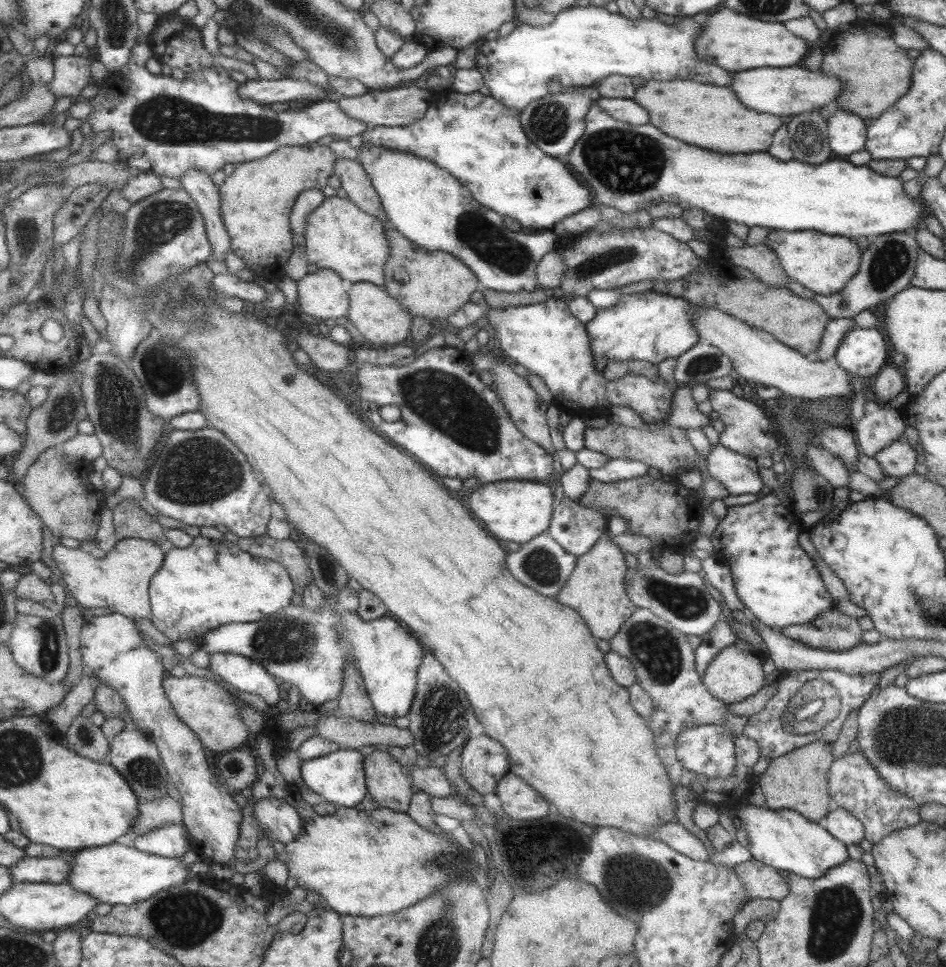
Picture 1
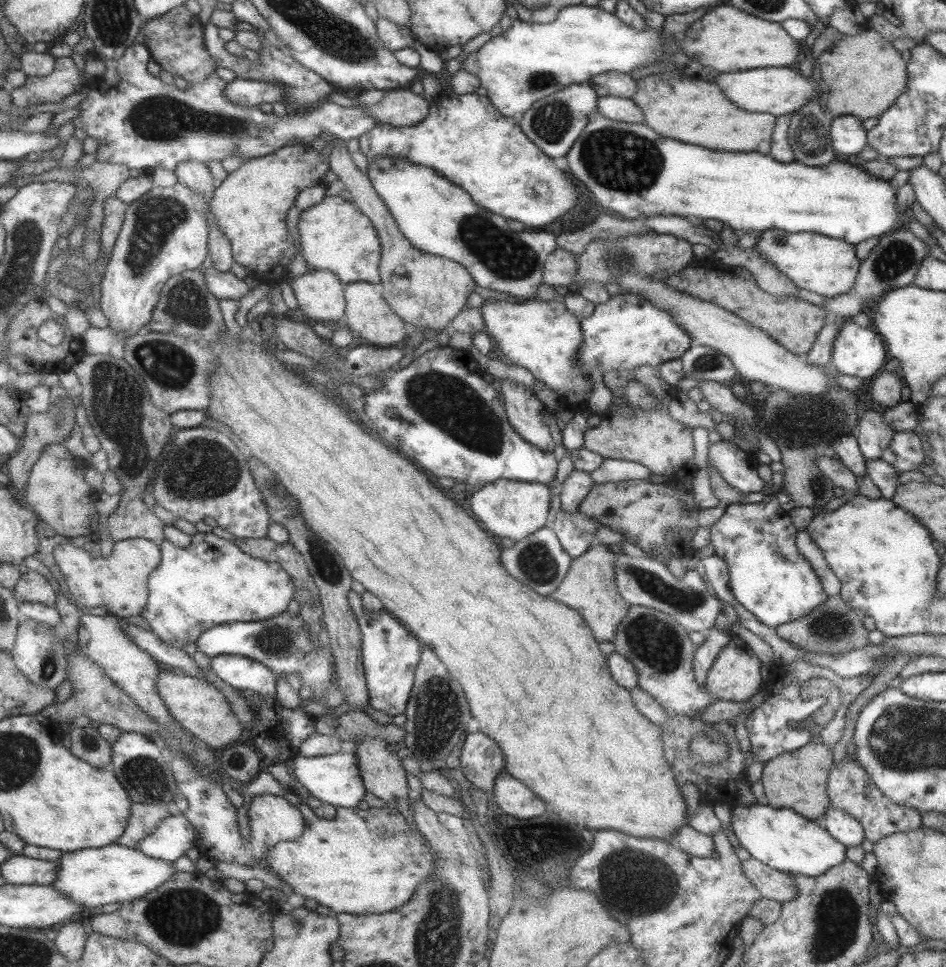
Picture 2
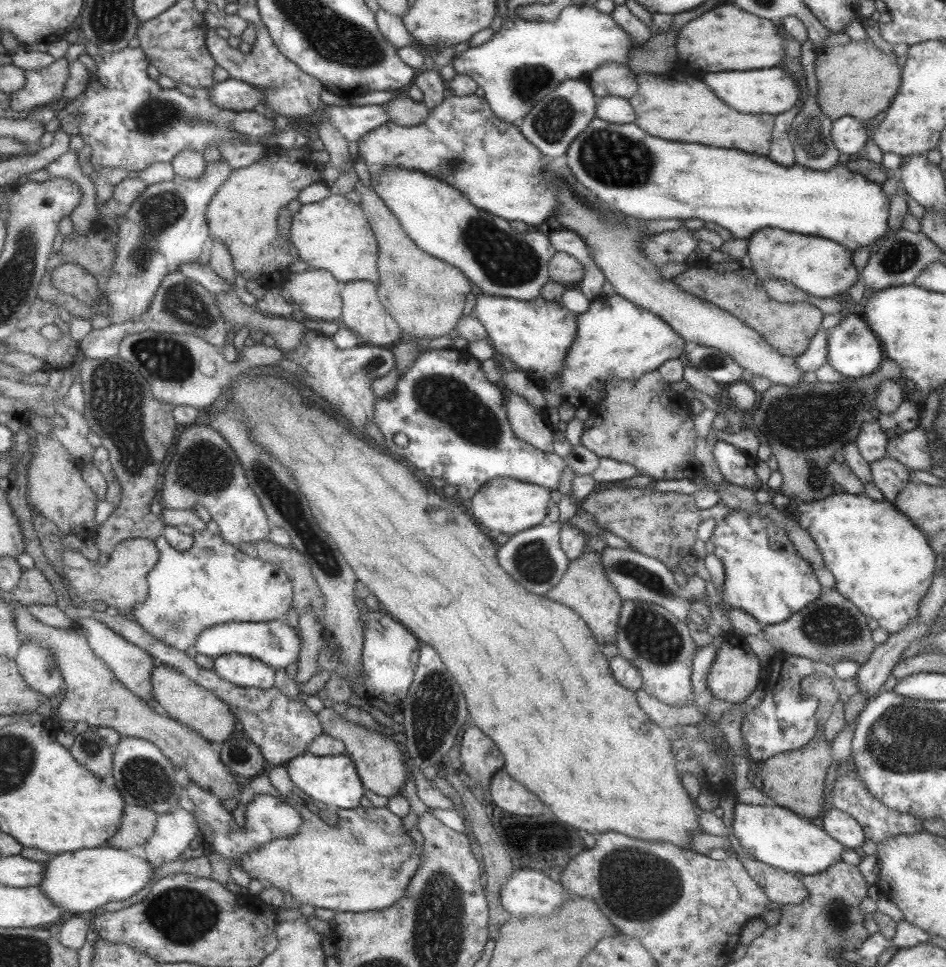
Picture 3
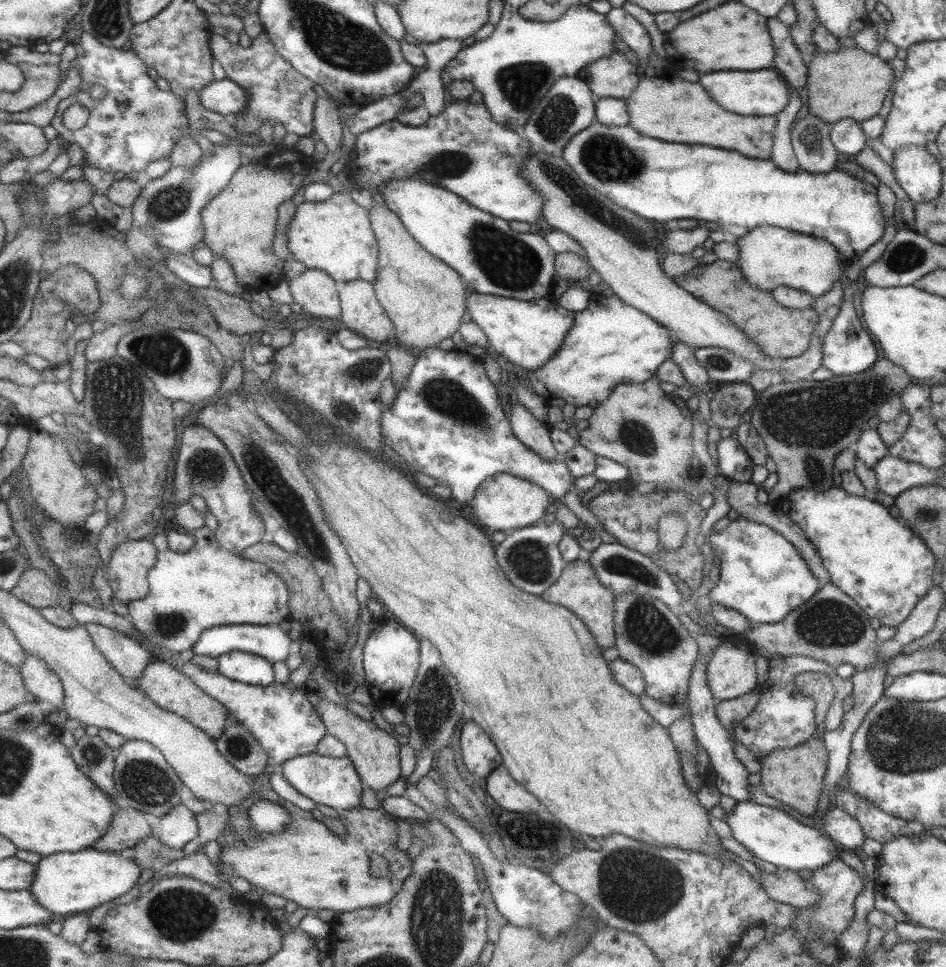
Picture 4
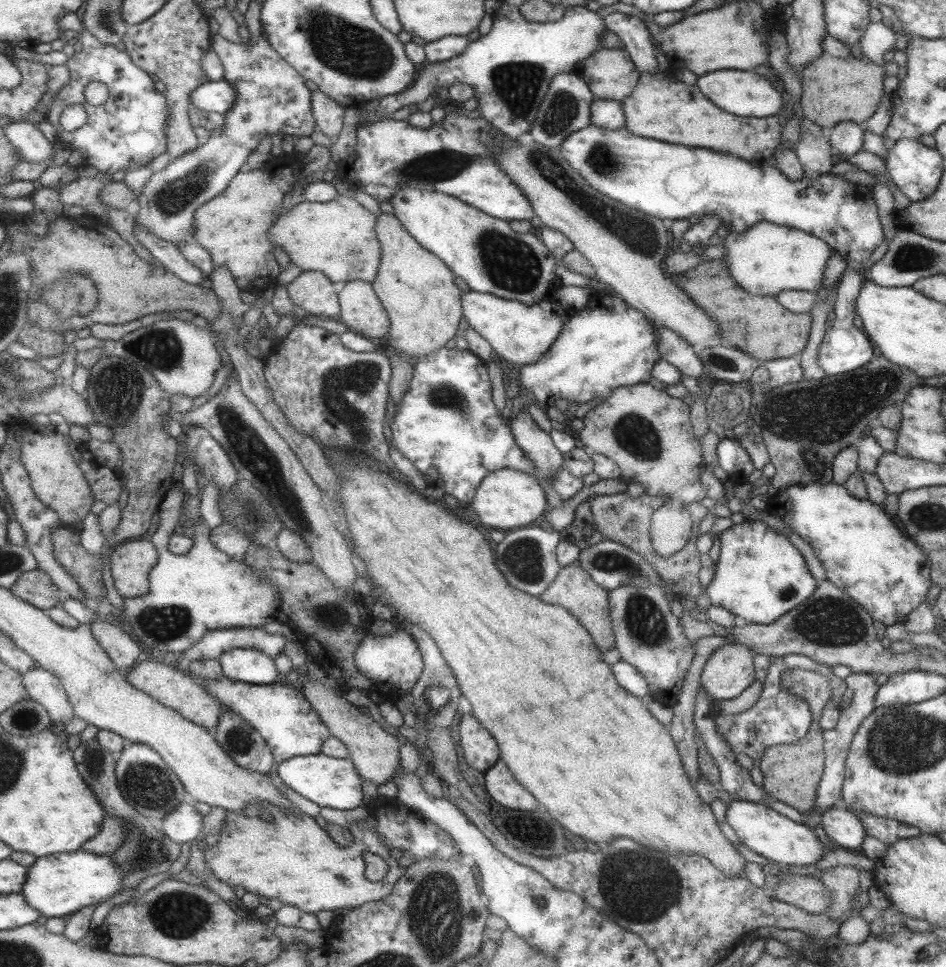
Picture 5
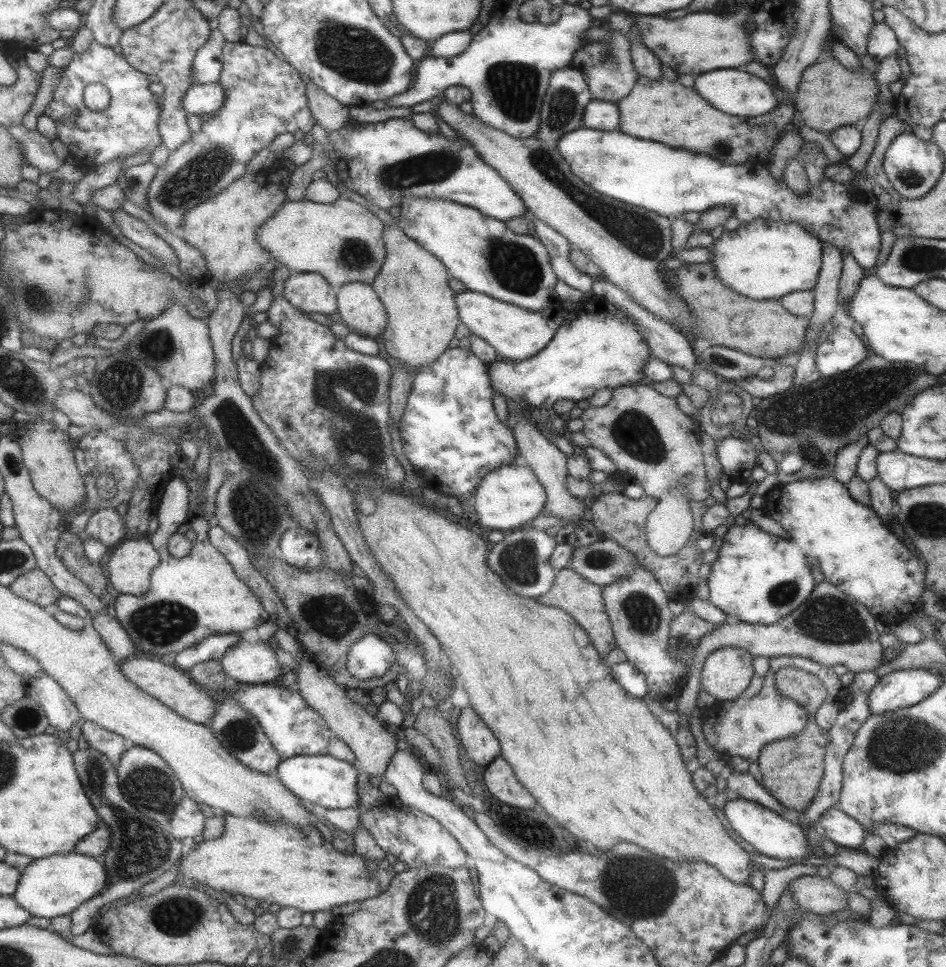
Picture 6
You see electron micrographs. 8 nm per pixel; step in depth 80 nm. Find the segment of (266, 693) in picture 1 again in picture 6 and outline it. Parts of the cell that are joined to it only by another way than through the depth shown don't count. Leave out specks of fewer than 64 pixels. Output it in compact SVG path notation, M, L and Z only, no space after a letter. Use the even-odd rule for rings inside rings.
M241 639L228 648L219 662L223 673L233 682L259 685L271 682L281 674L281 666L275 657L274 650L266 642L247 642Z

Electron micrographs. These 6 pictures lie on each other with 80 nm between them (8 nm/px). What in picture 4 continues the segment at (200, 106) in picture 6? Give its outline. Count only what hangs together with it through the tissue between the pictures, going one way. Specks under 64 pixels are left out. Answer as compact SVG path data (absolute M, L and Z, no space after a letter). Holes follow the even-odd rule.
M227 78L206 84L201 88L199 95L203 108L217 112L223 117L241 111L247 100L245 91Z

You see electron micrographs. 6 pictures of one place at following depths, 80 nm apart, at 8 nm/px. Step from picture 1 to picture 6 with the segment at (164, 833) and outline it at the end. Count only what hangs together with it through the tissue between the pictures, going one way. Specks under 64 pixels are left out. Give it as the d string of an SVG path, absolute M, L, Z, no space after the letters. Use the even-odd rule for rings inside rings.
M187 795L175 809L171 826L172 834L177 838L187 838L187 836L193 838L201 834L204 818L199 803Z

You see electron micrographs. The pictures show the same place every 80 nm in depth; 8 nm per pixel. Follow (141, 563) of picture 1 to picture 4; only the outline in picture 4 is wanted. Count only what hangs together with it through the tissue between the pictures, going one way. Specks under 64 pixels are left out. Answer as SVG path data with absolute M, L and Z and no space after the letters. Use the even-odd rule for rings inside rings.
M128 540L117 547L107 569L113 596L125 604L150 593L150 570L157 564L159 549L153 541Z

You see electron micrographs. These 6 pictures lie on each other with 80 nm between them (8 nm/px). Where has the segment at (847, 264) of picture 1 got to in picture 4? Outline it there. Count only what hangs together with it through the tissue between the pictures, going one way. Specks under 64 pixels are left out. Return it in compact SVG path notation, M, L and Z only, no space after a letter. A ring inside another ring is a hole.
M769 224L757 226L746 233L735 240L739 256L734 264L742 279L759 290L770 292L776 286L785 285L814 297L827 292L837 279L845 281L844 258L824 239Z

